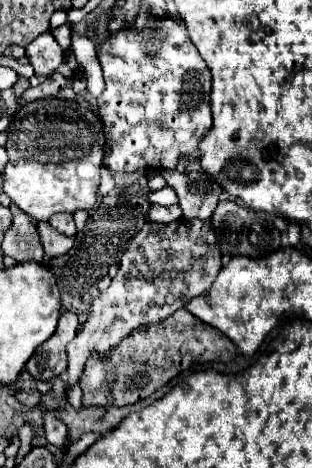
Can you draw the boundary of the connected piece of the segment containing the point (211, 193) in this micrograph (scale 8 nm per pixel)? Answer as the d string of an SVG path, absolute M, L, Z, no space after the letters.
M176 169L172 171L162 171L166 183L178 193L180 207L186 219L210 219L218 201L222 187L220 183L204 173L204 171L190 171L190 173L180 173Z

